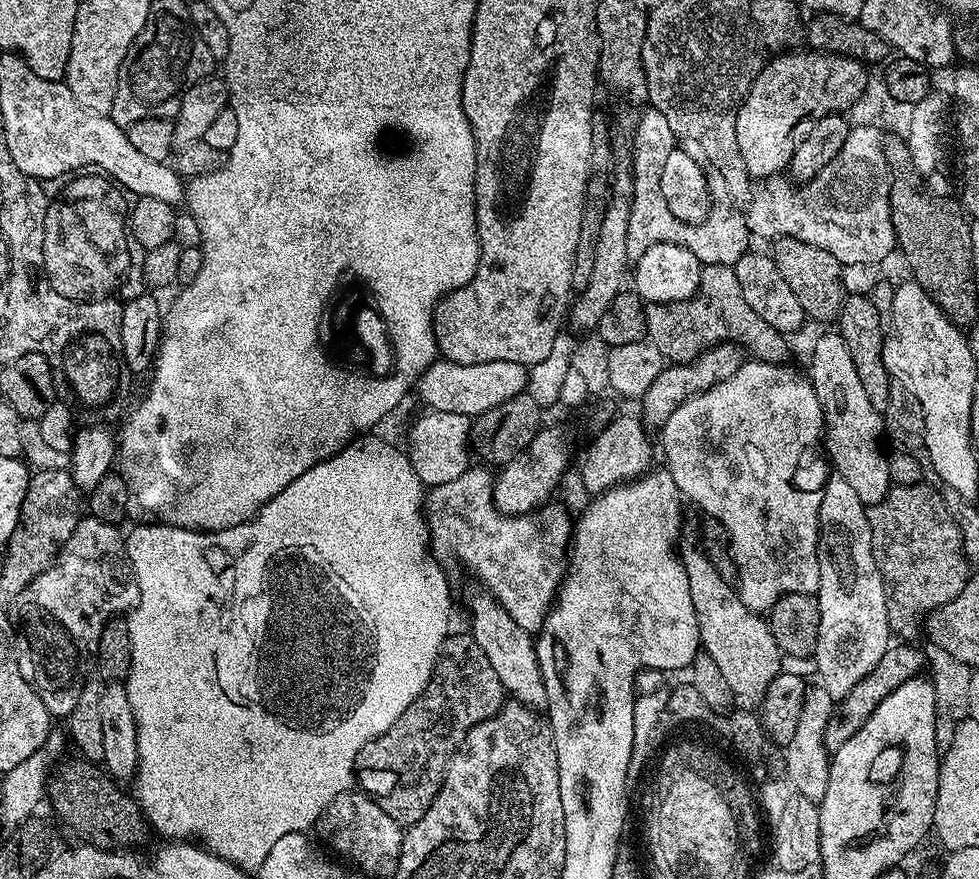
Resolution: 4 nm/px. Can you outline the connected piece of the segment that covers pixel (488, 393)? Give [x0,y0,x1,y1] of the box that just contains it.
[414,358,528,418]

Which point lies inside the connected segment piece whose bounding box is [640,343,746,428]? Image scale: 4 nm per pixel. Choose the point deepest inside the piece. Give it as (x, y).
(676, 383)

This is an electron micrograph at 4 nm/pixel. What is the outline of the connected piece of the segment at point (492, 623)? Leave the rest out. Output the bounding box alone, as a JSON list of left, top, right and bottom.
[468,590,548,709]

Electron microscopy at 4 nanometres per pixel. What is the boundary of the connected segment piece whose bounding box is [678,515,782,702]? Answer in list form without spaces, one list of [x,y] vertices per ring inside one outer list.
[[[685,515],[680,525],[680,539],[678,541],[678,555],[682,566],[686,570],[686,578],[690,581],[690,598],[694,601],[694,610],[698,618],[698,630],[702,652],[714,658],[718,668],[722,670],[727,685],[730,686],[733,697],[744,702],[759,702],[763,700],[770,682],[782,671],[782,653],[778,642],[774,642],[774,634],[768,629],[768,621],[761,613],[751,612],[740,600],[740,593],[736,588],[730,587],[721,579],[721,574],[716,569],[714,562],[708,557],[706,548],[701,541],[701,521]]]

